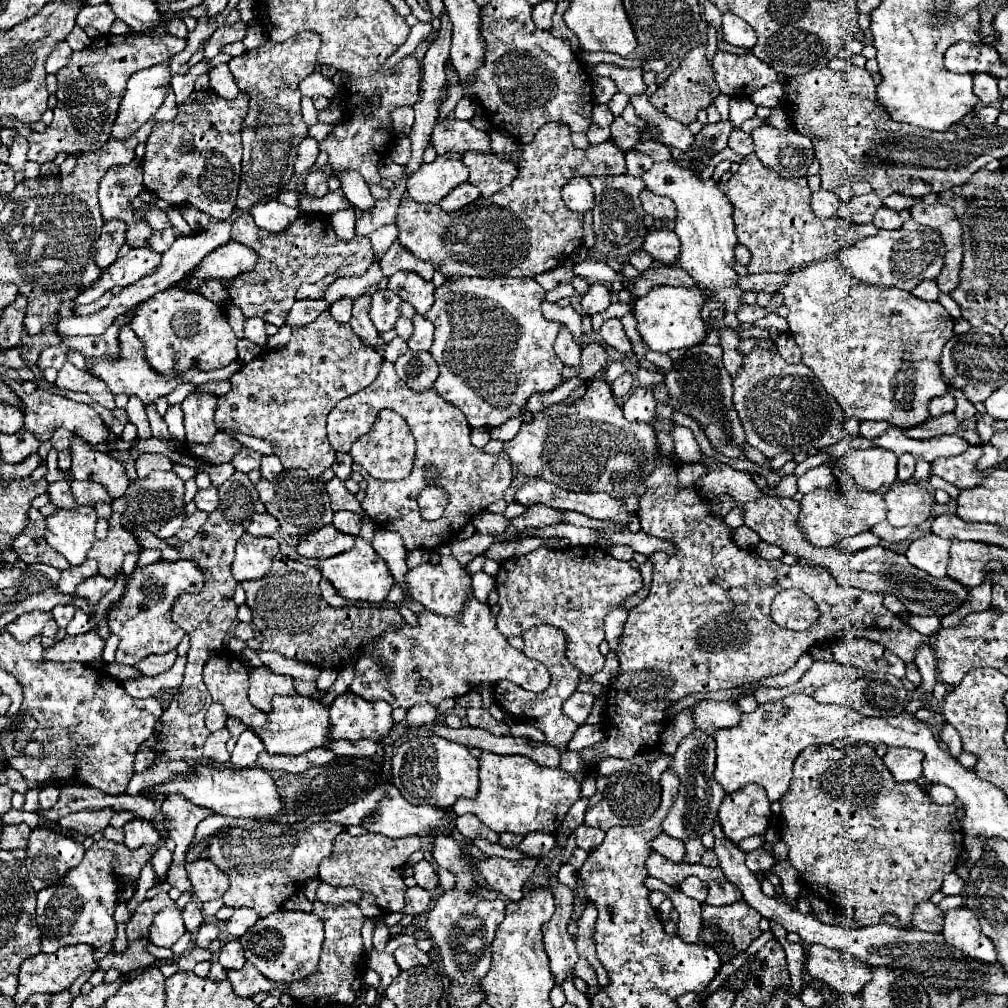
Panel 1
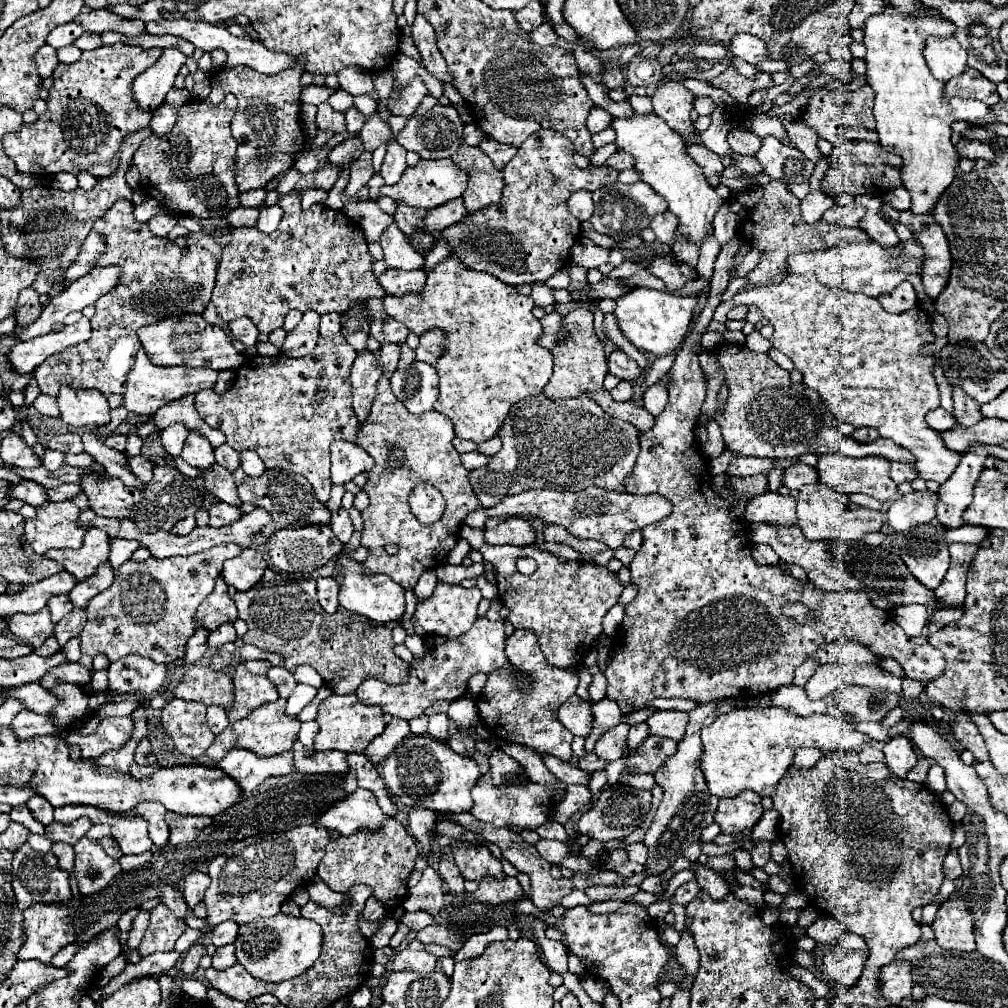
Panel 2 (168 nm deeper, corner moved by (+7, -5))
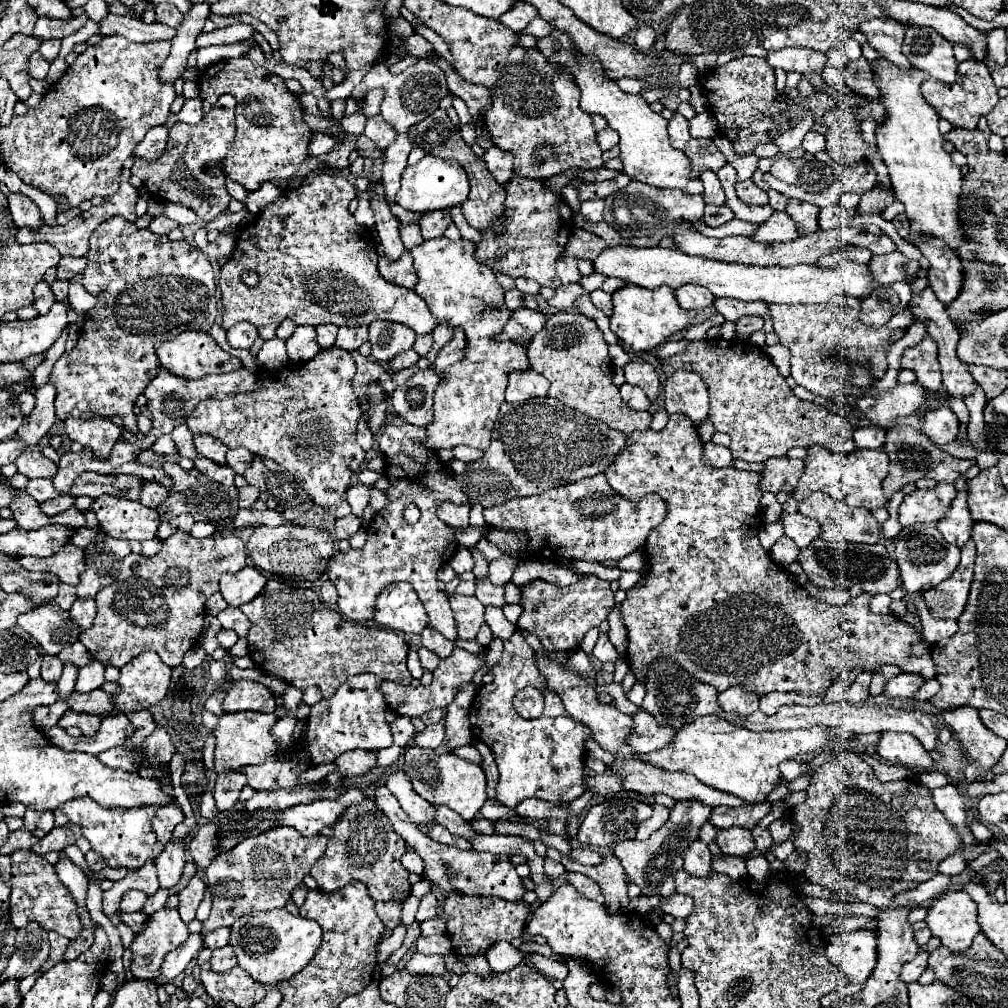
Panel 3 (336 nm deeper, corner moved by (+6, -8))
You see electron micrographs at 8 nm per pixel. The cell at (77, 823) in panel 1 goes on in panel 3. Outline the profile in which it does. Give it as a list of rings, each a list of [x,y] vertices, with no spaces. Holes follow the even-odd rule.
[[[63,825],[63,827],[55,827],[53,831],[49,831],[43,839],[39,839],[31,851],[37,855],[45,855],[49,851],[63,851],[67,845],[73,845],[77,839],[81,837],[81,827],[77,825]]]

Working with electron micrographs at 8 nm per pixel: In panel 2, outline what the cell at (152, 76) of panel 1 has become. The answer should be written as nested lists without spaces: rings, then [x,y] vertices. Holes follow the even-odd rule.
[[[170,48],[152,68],[136,76],[136,80],[132,82],[132,98],[136,100],[140,110],[154,112],[160,104],[164,104],[168,90],[174,86],[174,76],[178,74],[184,60],[186,56],[182,52]]]

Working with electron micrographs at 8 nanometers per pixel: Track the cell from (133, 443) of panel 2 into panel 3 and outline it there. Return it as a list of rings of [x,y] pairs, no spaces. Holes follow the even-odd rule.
[[[113,217],[113,219],[107,219],[105,223],[101,223],[91,239],[91,251],[87,255],[87,267],[83,271],[83,287],[97,297],[97,303],[93,305],[93,309],[89,313],[85,313],[85,319],[83,319],[83,327],[81,327],[81,333],[79,333],[79,339],[77,339],[77,345],[71,353],[67,355],[61,355],[59,361],[55,363],[53,367],[53,373],[49,377],[49,381],[57,387],[57,397],[55,397],[55,411],[57,411],[57,419],[65,421],[67,417],[81,417],[81,413],[85,411],[93,411],[95,415],[115,415],[119,419],[123,419],[123,424],[127,430],[133,434],[138,434],[139,429],[137,427],[137,416],[133,412],[135,407],[135,401],[137,397],[145,391],[145,387],[149,385],[149,379],[153,379],[153,375],[157,375],[159,371],[159,359],[157,359],[157,353],[155,353],[155,345],[159,341],[169,341],[173,337],[177,337],[181,331],[209,331],[209,327],[215,323],[215,317],[217,317],[217,299],[215,299],[215,275],[213,275],[213,267],[209,263],[209,259],[197,251],[197,247],[193,247],[191,243],[187,241],[169,241],[169,237],[163,237],[163,235],[155,235],[153,231],[149,229],[139,229],[135,223],[129,223],[125,221],[123,217]]]

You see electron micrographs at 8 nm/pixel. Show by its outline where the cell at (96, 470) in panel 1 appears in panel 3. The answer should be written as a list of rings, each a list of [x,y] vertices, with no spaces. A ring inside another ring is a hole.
[[[111,495],[97,497],[91,507],[109,537],[115,539],[153,539],[159,525],[159,515],[155,509],[143,507],[139,501],[115,499]]]

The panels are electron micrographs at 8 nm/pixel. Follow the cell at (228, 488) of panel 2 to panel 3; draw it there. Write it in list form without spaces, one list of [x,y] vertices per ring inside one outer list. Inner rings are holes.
[[[247,485],[247,487],[241,487],[241,489],[239,489],[239,507],[241,507],[241,509],[253,507],[253,503],[255,503],[257,499],[259,499],[257,487]]]

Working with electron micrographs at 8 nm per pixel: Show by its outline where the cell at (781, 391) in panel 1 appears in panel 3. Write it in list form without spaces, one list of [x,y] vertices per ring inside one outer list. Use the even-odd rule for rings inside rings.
[[[705,339],[693,341],[681,355],[663,359],[665,375],[675,371],[697,373],[709,389],[709,419],[715,431],[731,437],[731,453],[735,459],[763,463],[771,457],[785,455],[791,447],[821,445],[833,453],[849,453],[855,449],[853,427],[843,415],[827,411],[823,405],[799,399],[763,349],[749,341]]]

